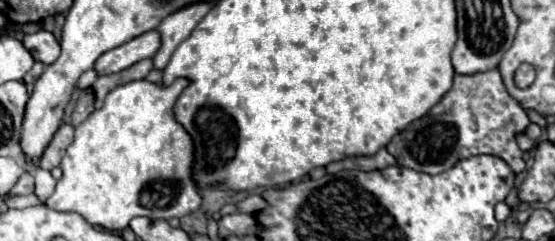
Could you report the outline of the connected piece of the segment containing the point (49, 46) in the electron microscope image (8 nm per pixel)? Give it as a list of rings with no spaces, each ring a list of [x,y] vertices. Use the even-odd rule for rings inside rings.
[[[38,31],[32,35],[24,37],[24,47],[28,47],[28,51],[32,53],[32,57],[44,65],[50,65],[58,59],[60,55],[60,43],[56,41],[56,37],[50,31]]]

